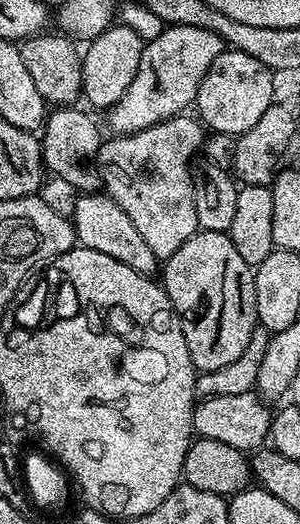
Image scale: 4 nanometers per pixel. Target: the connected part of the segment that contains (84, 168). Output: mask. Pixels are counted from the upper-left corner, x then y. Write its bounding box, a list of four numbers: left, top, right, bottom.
[41,107,101,194]

